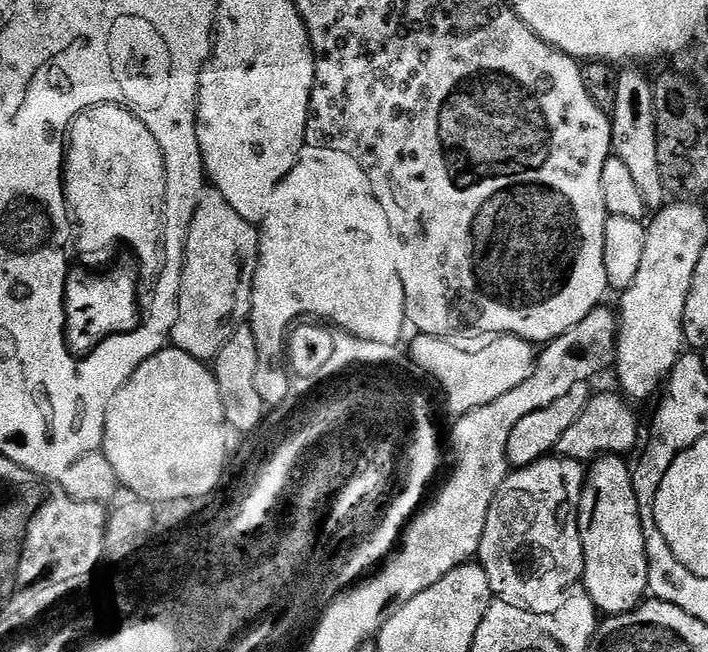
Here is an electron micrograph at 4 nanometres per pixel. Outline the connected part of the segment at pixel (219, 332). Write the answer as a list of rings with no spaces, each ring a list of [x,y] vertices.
[[[205,187],[184,244],[184,269],[180,271],[180,291],[176,298],[178,314],[170,337],[175,348],[196,360],[215,361],[234,330],[251,317],[252,287],[259,261],[257,225],[238,214],[218,189]]]

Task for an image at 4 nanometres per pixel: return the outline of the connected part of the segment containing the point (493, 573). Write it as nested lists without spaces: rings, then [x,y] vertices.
[[[549,454],[530,466],[509,471],[490,506],[478,553],[478,563],[490,578],[493,597],[529,608],[534,614],[552,614],[567,602],[568,587],[571,584],[579,585],[584,574],[580,495],[584,489],[585,475],[583,463],[559,454]]]

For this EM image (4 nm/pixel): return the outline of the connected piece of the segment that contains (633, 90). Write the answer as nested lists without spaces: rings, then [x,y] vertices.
[[[628,66],[623,69],[617,75],[616,85],[618,86],[618,98],[614,98],[614,110],[610,113],[610,119],[612,122],[612,151],[618,158],[622,158],[622,162],[626,162],[626,166],[630,169],[630,174],[634,174],[634,182],[638,182],[638,188],[642,190],[642,198],[648,204],[649,209],[659,210],[664,207],[666,203],[666,197],[664,197],[664,191],[666,191],[666,185],[664,183],[664,179],[662,178],[662,174],[658,170],[658,142],[656,141],[656,111],[654,110],[654,84],[650,79],[647,80],[646,77],[643,76],[642,73],[639,72],[639,67],[636,66]]]

